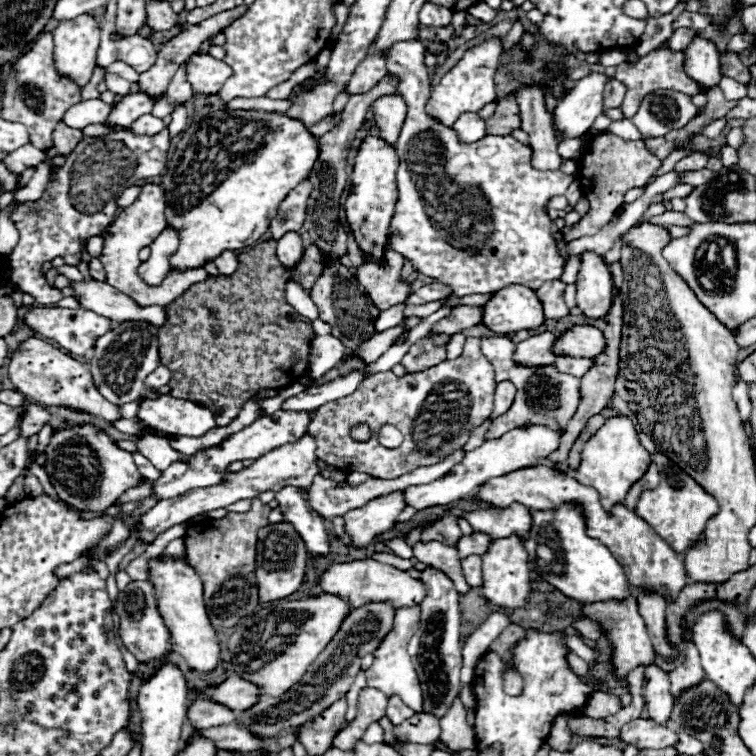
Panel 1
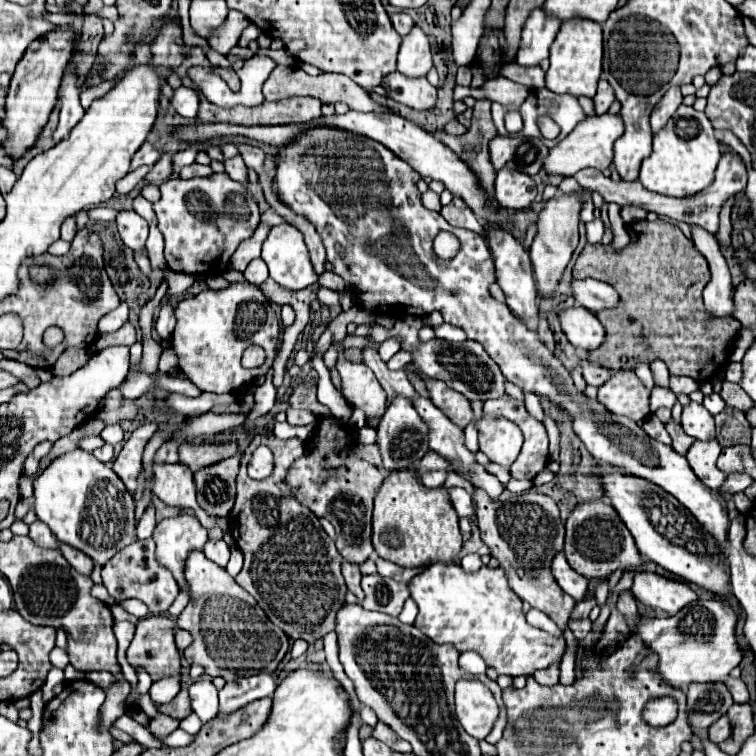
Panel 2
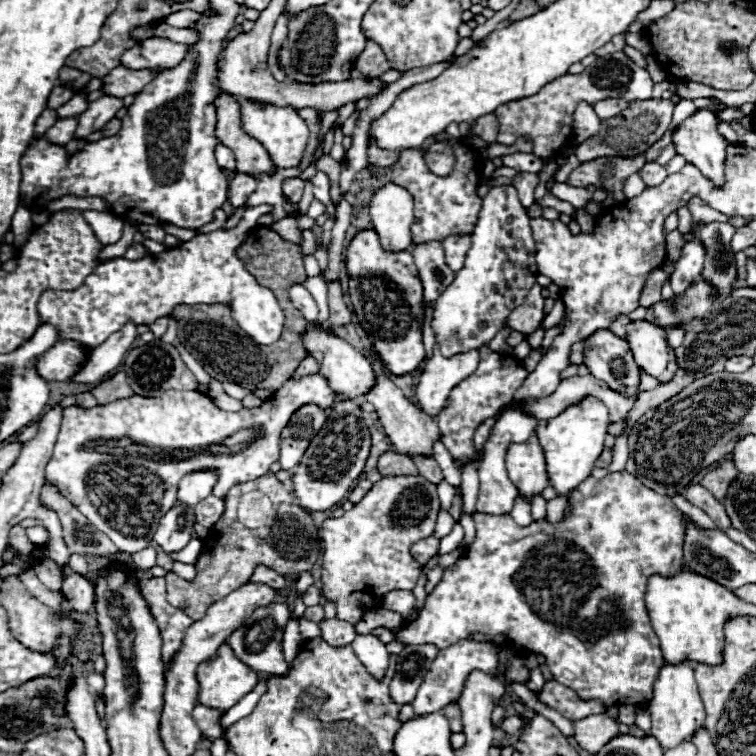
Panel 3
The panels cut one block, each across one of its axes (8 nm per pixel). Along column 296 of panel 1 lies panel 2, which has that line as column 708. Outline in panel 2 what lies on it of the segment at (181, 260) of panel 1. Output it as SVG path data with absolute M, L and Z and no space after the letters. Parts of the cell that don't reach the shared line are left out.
M680 106L674 118L654 134L652 154L642 160L640 166L640 184L646 190L664 194L664 196L690 196L712 184L714 170L720 160L720 140L714 136L714 128L704 116L704 112L692 110L692 106Z

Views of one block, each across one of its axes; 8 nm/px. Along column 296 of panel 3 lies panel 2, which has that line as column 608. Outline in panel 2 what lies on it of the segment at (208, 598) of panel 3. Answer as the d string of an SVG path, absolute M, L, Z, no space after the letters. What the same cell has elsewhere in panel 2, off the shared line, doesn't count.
M602 500L580 504L566 520L566 540L564 540L564 552L568 558L568 564L586 578L606 578L616 568L642 568L640 552L618 518L616 510L610 504L604 504Z

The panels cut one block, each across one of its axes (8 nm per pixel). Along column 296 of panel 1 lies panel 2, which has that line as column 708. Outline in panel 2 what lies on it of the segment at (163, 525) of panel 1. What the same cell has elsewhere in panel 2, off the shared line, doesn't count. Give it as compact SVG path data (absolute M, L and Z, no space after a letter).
M694 440L694 444L686 452L686 460L694 474L712 490L718 490L720 484L724 482L724 472L716 470L716 460L720 456L720 444L716 440Z

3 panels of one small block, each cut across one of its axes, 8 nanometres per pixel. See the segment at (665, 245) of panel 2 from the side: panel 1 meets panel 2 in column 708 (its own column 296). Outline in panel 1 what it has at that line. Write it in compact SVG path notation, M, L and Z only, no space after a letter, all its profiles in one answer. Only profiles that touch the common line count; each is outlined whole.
M268 240L258 244L254 250L238 256L238 270L232 276L208 276L204 282L186 290L172 306L166 308L168 322L158 330L158 348L160 348L160 362L172 372L168 386L172 388L174 398L204 402L204 406L212 406L216 414L218 426L228 426L246 400L262 388L280 390L298 382L300 376L308 370L308 352L310 340L314 338L312 326L306 318L294 314L294 310L286 304L285 284L292 276L302 282L304 288L312 288L318 276L326 268L326 256L318 250L316 244L304 250L302 264L298 272L290 272L280 266L276 255L277 242Z

